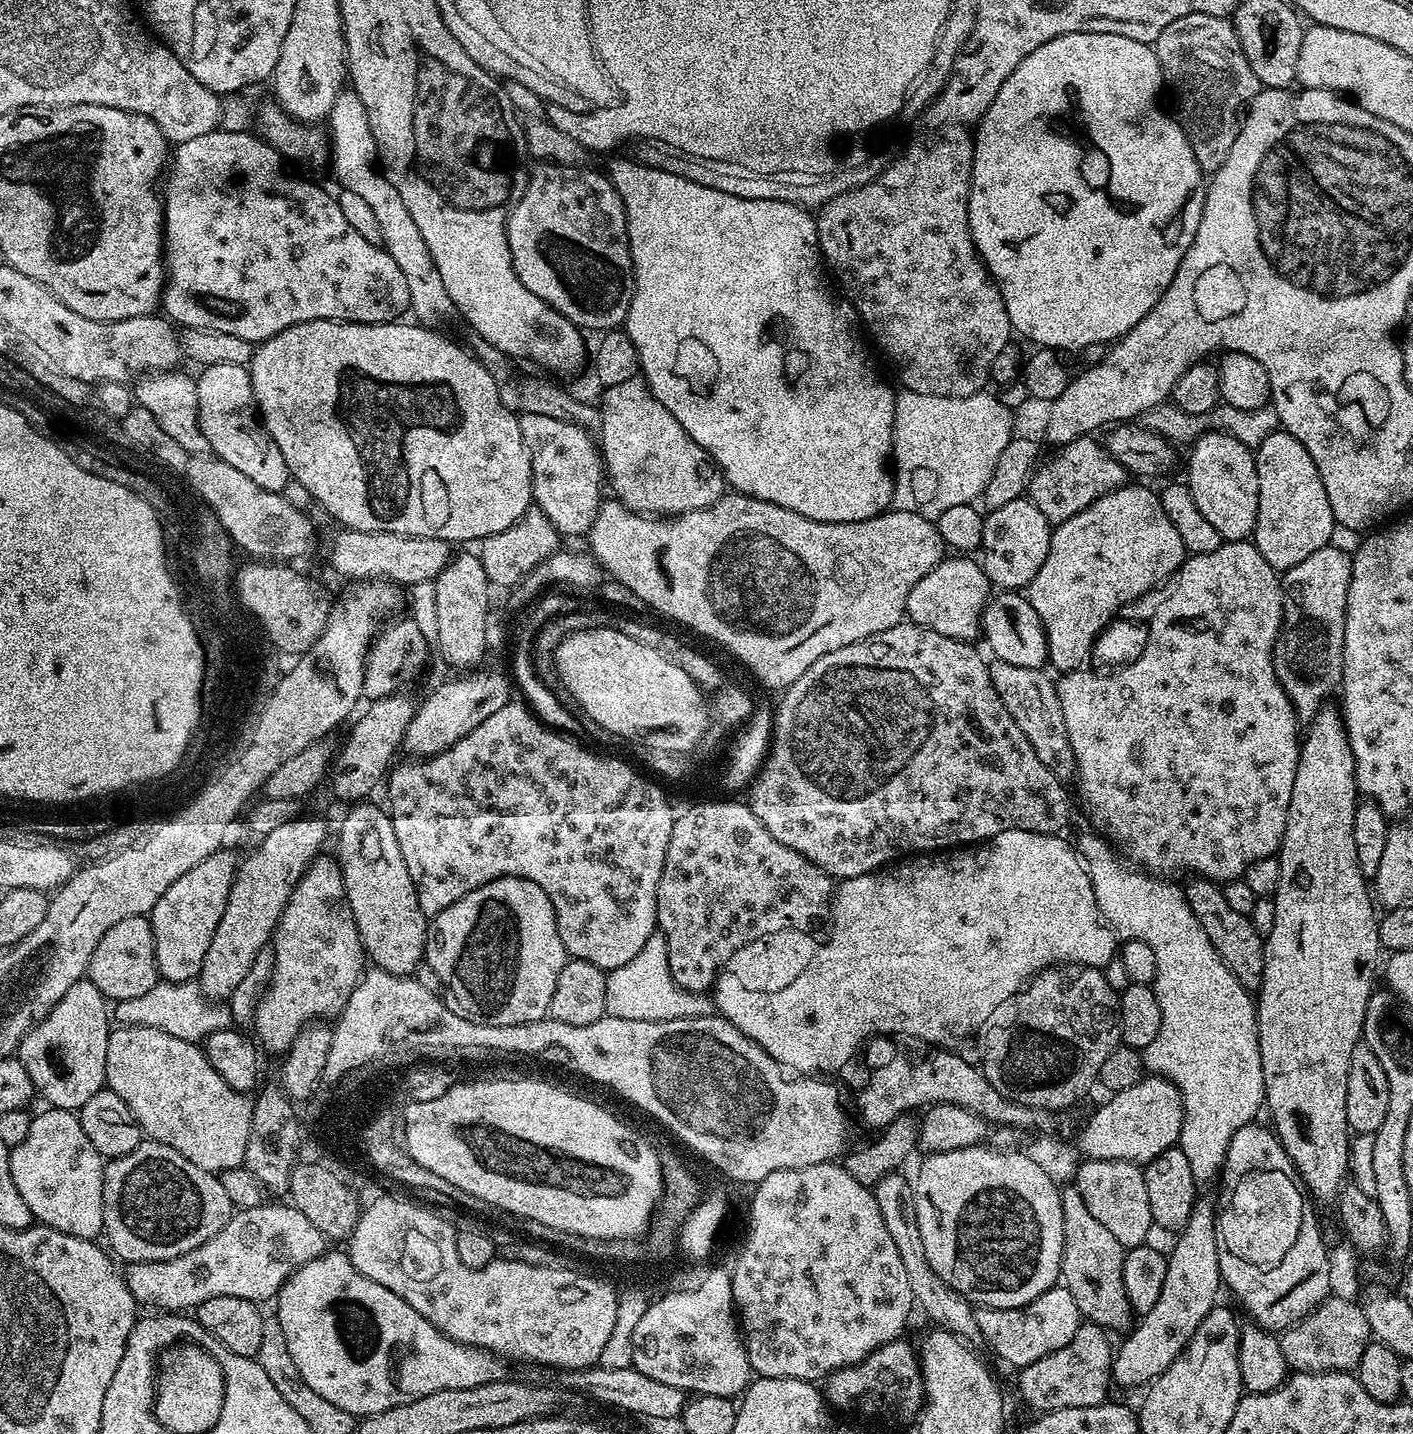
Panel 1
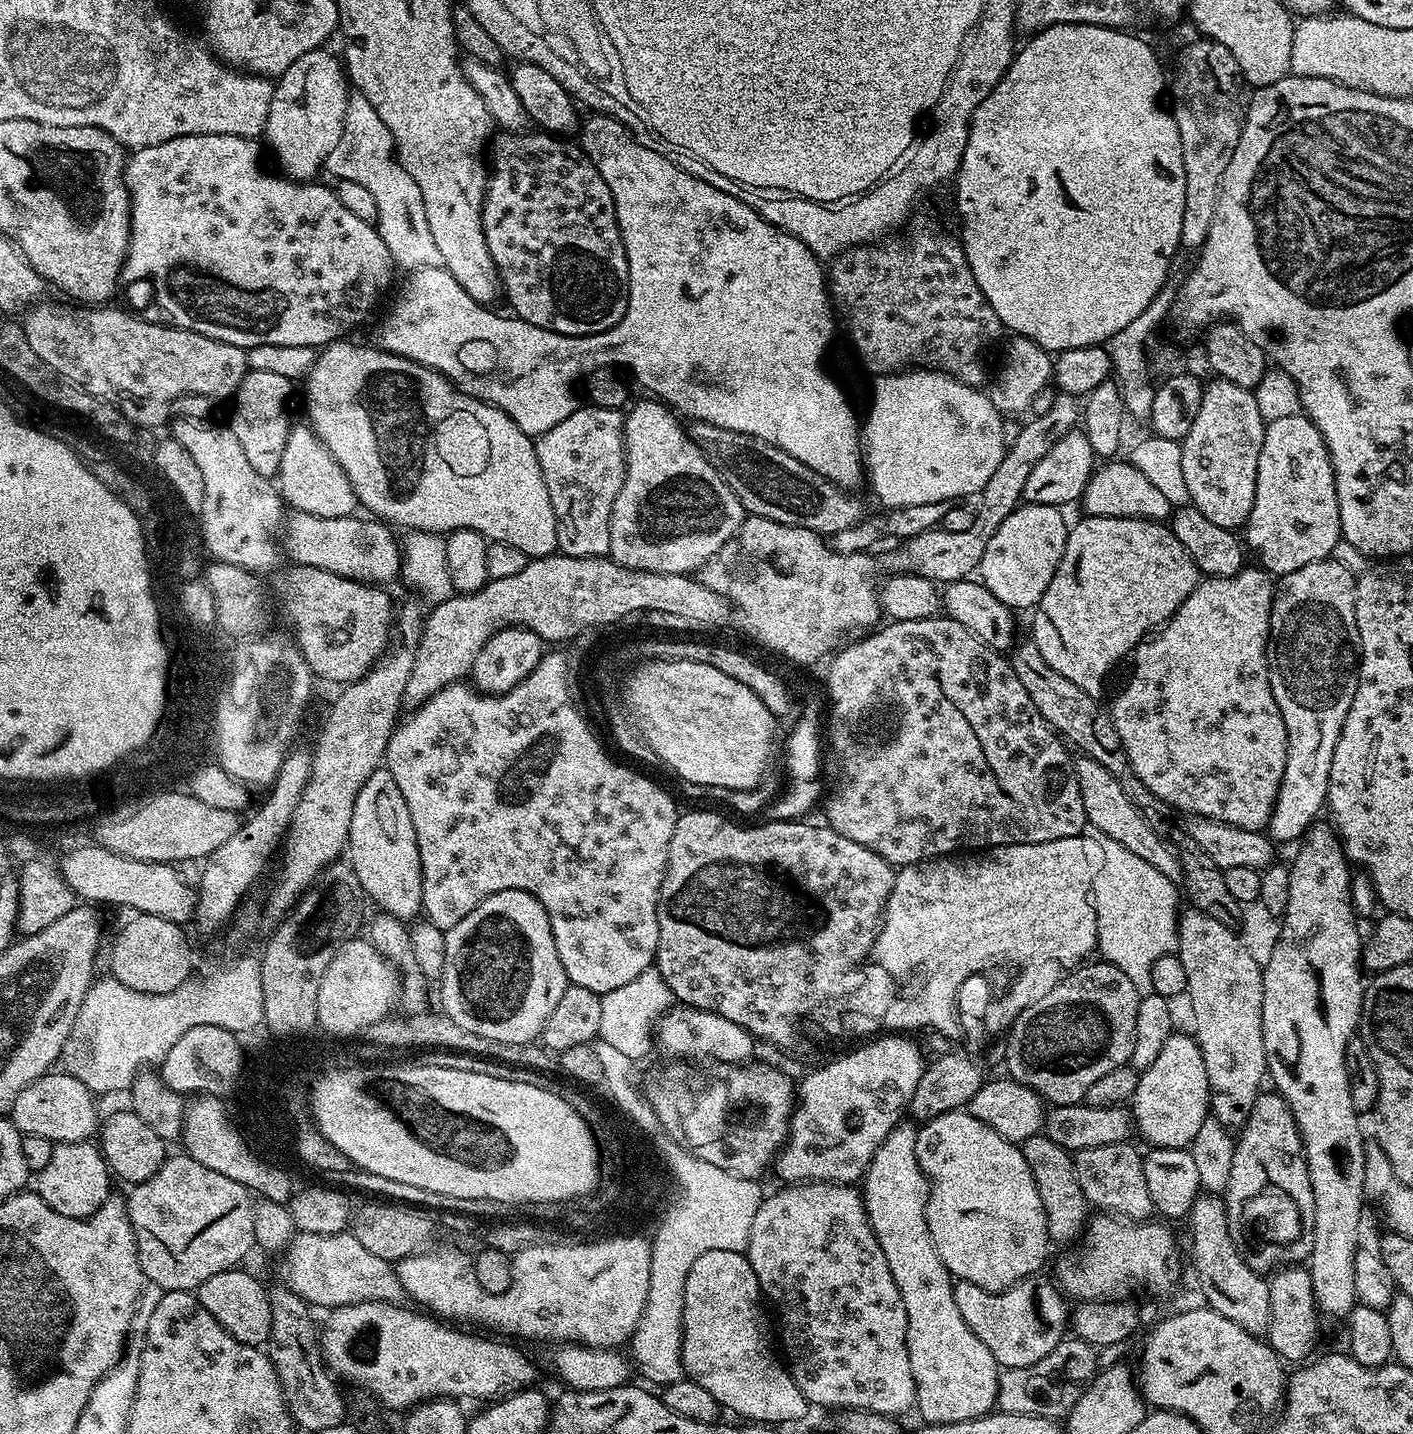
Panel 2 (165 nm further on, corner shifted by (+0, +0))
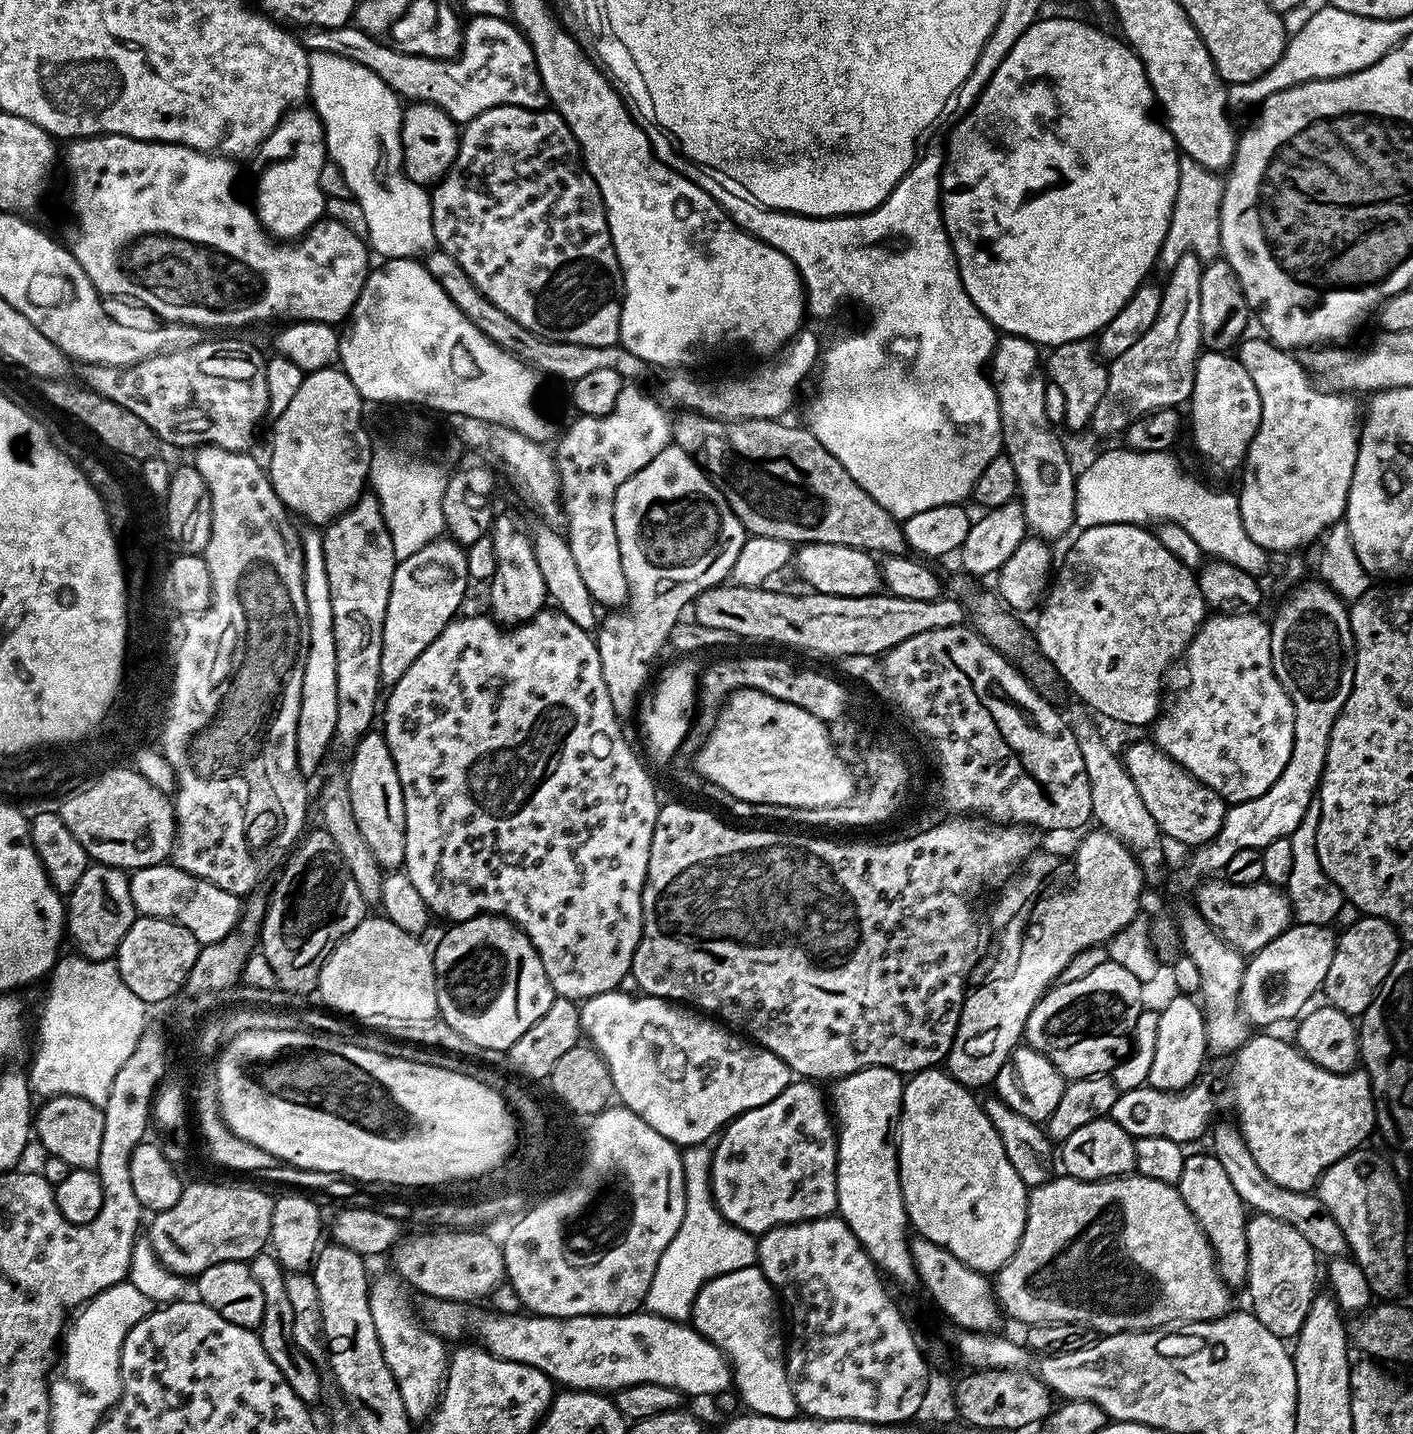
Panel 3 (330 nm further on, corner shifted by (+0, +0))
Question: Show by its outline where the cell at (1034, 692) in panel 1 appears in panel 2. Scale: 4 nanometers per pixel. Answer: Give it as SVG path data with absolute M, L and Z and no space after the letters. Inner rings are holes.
M1080 754L1074 760L1074 775L1089 825L1121 843L1143 861L1150 862L1150 865L1154 866L1155 870L1160 870L1166 878L1175 882L1181 879L1182 862L1179 862L1167 842L1144 821L1147 820L1145 813L1138 811L1130 802L1130 798L1122 794L1122 786L1118 786L1110 770L1106 770L1104 766L1094 762L1089 756Z

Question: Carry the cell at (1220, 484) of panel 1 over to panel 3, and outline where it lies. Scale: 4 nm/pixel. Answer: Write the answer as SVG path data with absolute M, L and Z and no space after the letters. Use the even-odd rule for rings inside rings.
M1201 351L1196 359L1192 408L1192 436L1200 456L1216 472L1232 472L1243 465L1250 442L1258 434L1262 398L1252 373L1228 352Z

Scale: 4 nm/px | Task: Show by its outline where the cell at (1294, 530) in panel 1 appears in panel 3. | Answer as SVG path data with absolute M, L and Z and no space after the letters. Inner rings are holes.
M1257 335L1258 337L1251 336L1241 339L1238 345L1238 359L1242 362L1242 366L1246 366L1246 370L1252 373L1252 377L1257 380L1258 394L1262 398L1262 418L1258 422L1258 434L1254 434L1242 465L1244 481L1241 482L1240 488L1238 487L1242 526L1246 526L1246 534L1250 534L1250 538L1254 538L1254 542L1258 542L1258 546L1265 548L1268 553L1284 552L1283 554L1296 554L1304 550L1300 548L1314 543L1324 531L1327 533L1329 529L1341 523L1344 519L1344 511L1348 505L1348 495L1350 494L1350 482L1354 478L1354 466L1358 462L1361 421L1358 419L1358 408L1356 412L1356 404L1351 400L1353 398L1351 395L1325 391L1324 388L1316 384L1315 386L1312 385L1312 382L1314 382L1313 377L1296 360L1295 355L1291 351L1279 348L1267 338L1261 338L1259 335Z

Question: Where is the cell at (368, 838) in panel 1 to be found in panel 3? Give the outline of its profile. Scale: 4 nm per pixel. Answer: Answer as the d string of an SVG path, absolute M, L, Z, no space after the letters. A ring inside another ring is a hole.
M376 730L367 732L347 764L346 779L354 822L358 822L358 830L362 830L362 838L366 840L366 846L370 846L370 854L380 863L381 869L399 869L406 854L406 810L398 770L394 770L394 758L390 758L390 748L383 735Z

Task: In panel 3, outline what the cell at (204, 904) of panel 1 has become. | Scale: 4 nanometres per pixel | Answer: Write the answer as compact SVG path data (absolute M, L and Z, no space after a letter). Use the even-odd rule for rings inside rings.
M308 530L300 537L302 542L302 554L304 555L304 589L306 590L306 614L308 615L308 645L306 646L306 666L302 666L302 706L298 709L298 766L301 773L316 772L324 762L324 754L328 754L332 746L332 736L338 726L338 653L334 646L334 610L330 606L330 578L326 578L326 554L324 553L324 537L319 531Z

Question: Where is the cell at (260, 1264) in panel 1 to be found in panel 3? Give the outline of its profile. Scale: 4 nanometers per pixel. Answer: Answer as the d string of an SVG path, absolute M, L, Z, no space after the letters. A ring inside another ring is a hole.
M427 1297L423 1301L424 1312L422 1308L422 1319L428 1328L434 1334L441 1336L445 1342L453 1342L452 1340L463 1341L464 1335L468 1335L479 1347L485 1348L490 1354L494 1354L498 1358L502 1358L506 1362L518 1362L526 1366L534 1366L534 1370L542 1370L542 1374L546 1374L557 1385L563 1386L568 1390L578 1392L598 1392L601 1394L615 1394L621 1388L638 1386L640 1383L656 1383L658 1386L672 1387L674 1390L683 1393L685 1397L690 1396L716 1396L719 1392L724 1392L733 1387L732 1369L728 1367L728 1359L718 1350L718 1346L714 1346L700 1332L692 1327L691 1323L671 1320L664 1316L656 1316L655 1313L641 1310L639 1312L631 1312L625 1316L575 1316L574 1318L554 1318L553 1316L537 1316L535 1314L513 1314L510 1312L497 1312L495 1310L487 1310L483 1312L480 1306L469 1306L467 1303L458 1301L439 1300L436 1297Z

